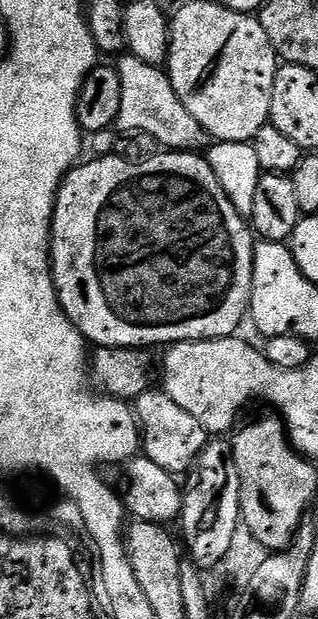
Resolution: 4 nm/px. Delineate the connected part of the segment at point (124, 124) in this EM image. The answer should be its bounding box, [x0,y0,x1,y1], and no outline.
[116,53,208,151]

